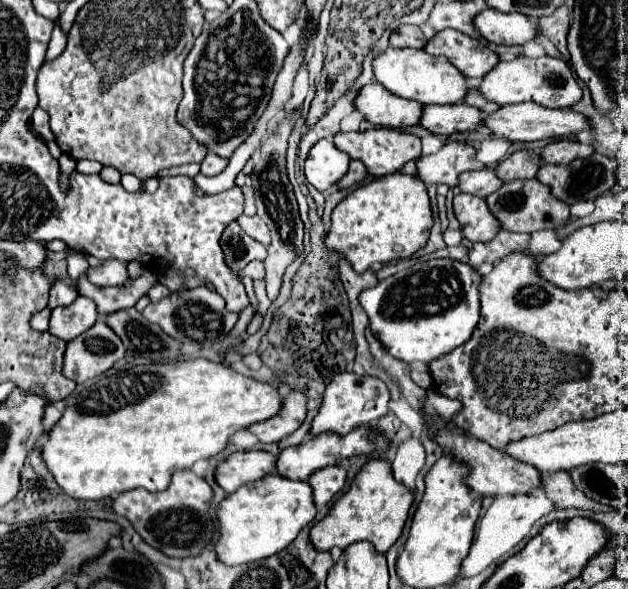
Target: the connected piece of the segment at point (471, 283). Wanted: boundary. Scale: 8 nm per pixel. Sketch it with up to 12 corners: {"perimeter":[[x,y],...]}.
{"perimeter":[[418,262],[364,290],[388,354],[428,364],[472,336],[480,274]]}

